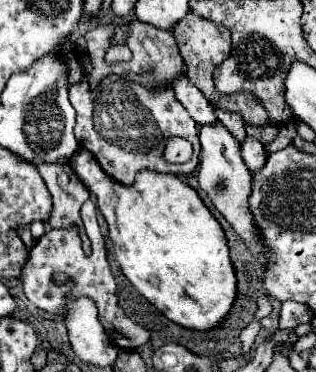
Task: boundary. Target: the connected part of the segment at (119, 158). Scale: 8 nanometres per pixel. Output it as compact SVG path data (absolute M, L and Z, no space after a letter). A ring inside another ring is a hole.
M107 76L97 88L91 88L89 82L73 84L69 88L69 100L77 112L77 142L91 150L101 168L121 184L131 184L135 174L143 168L169 174L191 174L199 164L201 146L197 124L171 88L145 88L119 76ZM173 136L181 136L193 144L193 158L189 162L171 164L163 158L165 144Z

